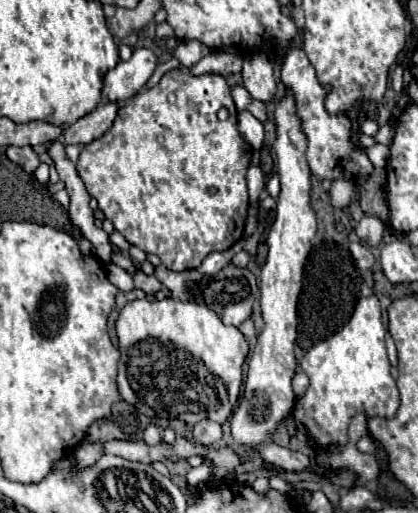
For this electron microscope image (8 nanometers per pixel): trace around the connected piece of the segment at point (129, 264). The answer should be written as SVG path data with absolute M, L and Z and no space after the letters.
M117 251L117 253L113 253L111 261L113 261L115 265L123 267L123 269L125 269L125 271L129 271L129 273L137 273L137 271L139 271L139 269L137 269L137 265L133 263L133 259L131 259L127 253L121 253L121 251Z

